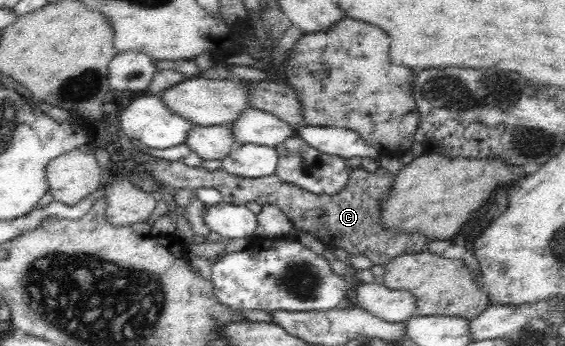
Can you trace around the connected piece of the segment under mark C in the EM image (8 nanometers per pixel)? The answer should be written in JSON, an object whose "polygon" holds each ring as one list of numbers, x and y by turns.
{"polygon":[[154,158,148,163,142,163,143,169,149,171,152,177,159,179,163,185,176,190,196,190,199,187,213,187,222,195,222,201,228,204,245,205,254,201,259,205,272,203,277,205,288,216,295,229,310,233,325,246,370,259,373,265,385,267,394,257,402,254,413,254,426,250,426,236,422,234,400,234,396,230,384,230,380,226,380,201,390,193,394,176,384,168,370,173,360,167,352,168,344,187,334,195,316,195,292,183,282,181,275,173,266,177,254,179,243,178,228,173,220,167,214,171,202,167,188,167,184,163,162,158]]}

